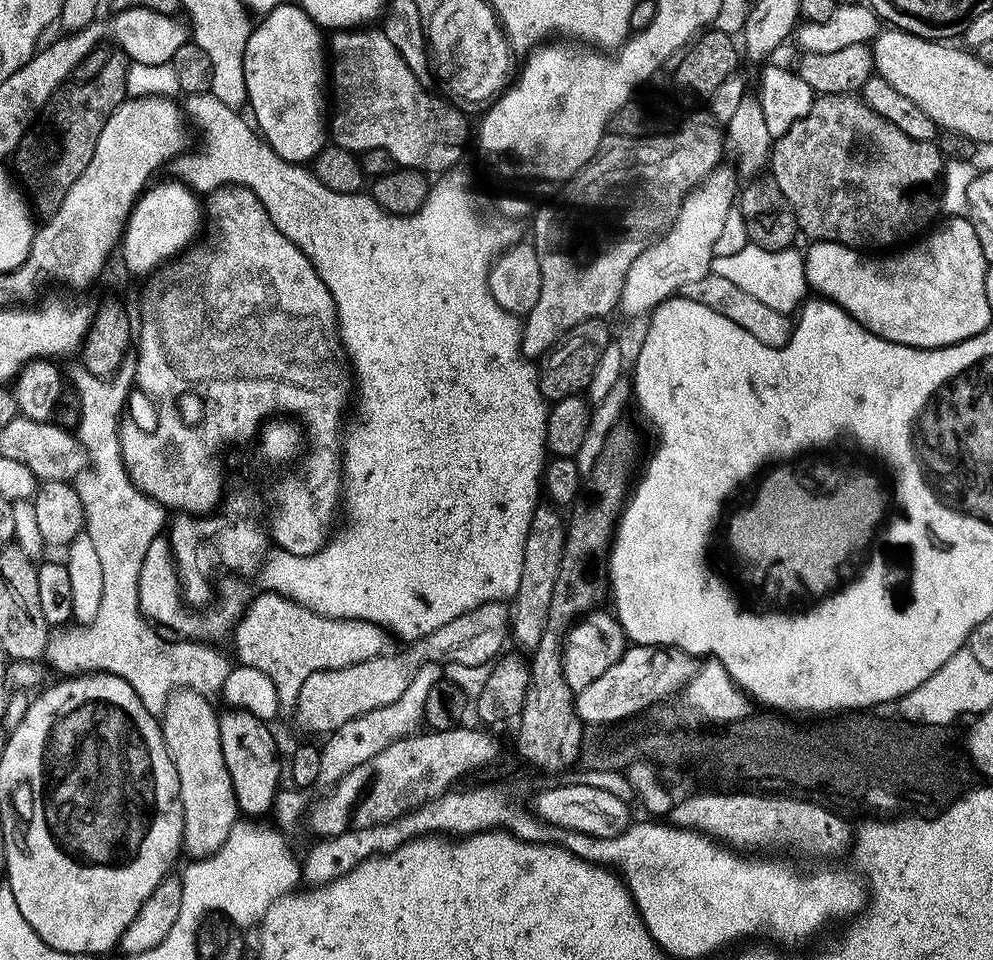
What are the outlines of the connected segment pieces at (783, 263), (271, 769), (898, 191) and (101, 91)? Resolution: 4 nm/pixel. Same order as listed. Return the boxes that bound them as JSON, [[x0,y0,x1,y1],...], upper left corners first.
[[710,242,809,314],[218,707,282,818],[770,95,945,250],[14,50,129,218]]

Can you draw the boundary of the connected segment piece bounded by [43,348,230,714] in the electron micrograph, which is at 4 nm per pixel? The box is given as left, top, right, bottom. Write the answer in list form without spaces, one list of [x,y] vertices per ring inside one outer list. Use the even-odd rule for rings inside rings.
[[[129,349],[123,355],[119,370],[112,377],[94,375],[85,368],[82,362],[76,362],[64,368],[65,379],[71,387],[73,384],[80,406],[76,437],[85,451],[90,453],[93,469],[96,468],[94,474],[83,472],[77,475],[74,487],[83,506],[85,535],[90,538],[97,551],[97,557],[102,561],[102,606],[98,606],[98,614],[94,614],[94,620],[89,624],[73,623],[71,626],[64,626],[53,631],[48,637],[43,659],[51,671],[53,668],[54,671],[60,672],[56,674],[63,674],[65,677],[79,676],[85,672],[114,674],[130,684],[134,694],[138,694],[142,706],[146,706],[148,712],[160,714],[163,713],[167,700],[181,688],[188,688],[190,691],[203,694],[219,693],[230,671],[230,663],[228,664],[227,658],[216,649],[219,647],[211,643],[185,639],[180,642],[184,644],[171,644],[170,641],[163,640],[155,632],[157,629],[153,627],[148,617],[140,611],[142,562],[145,561],[150,546],[163,533],[161,530],[163,526],[165,529],[168,514],[163,505],[152,500],[137,487],[121,458],[120,426],[128,398],[136,386],[137,356],[137,349]]]

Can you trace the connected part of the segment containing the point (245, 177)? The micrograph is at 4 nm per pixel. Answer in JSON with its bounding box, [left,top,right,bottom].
[174,98,549,642]

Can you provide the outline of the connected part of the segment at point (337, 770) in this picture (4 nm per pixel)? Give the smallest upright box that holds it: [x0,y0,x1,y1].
[317,664,442,788]

